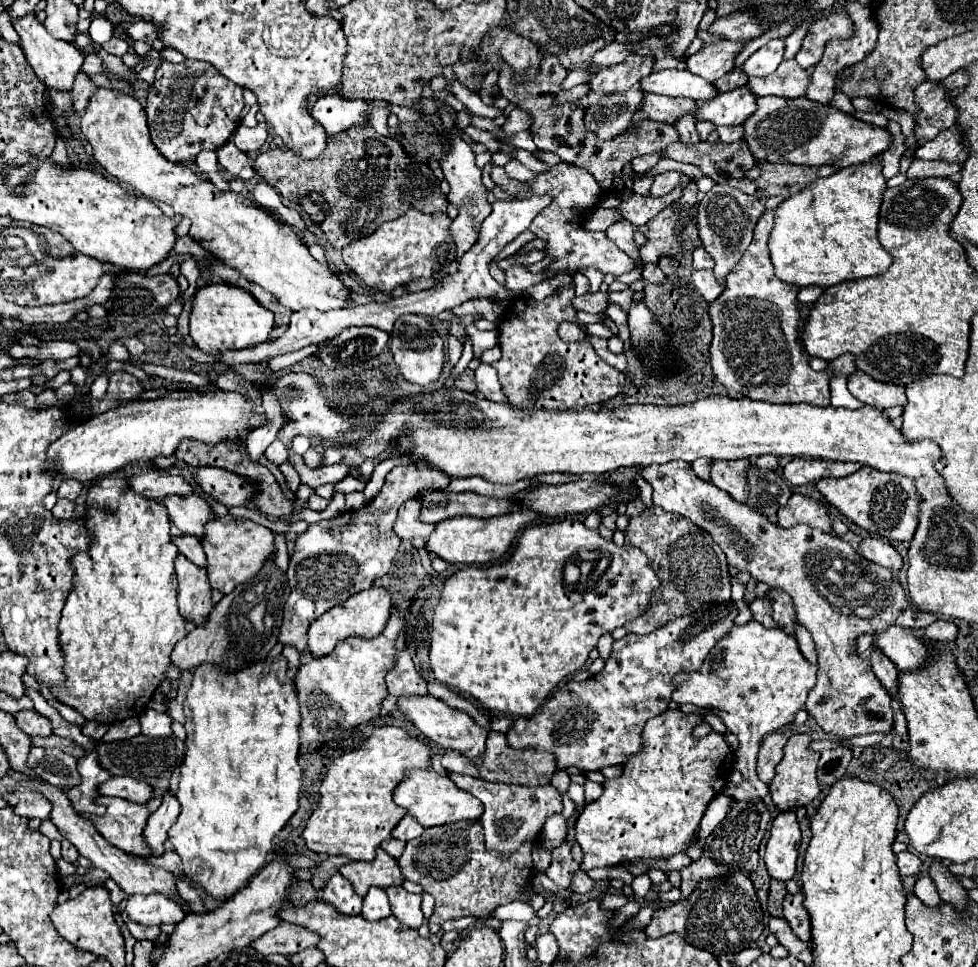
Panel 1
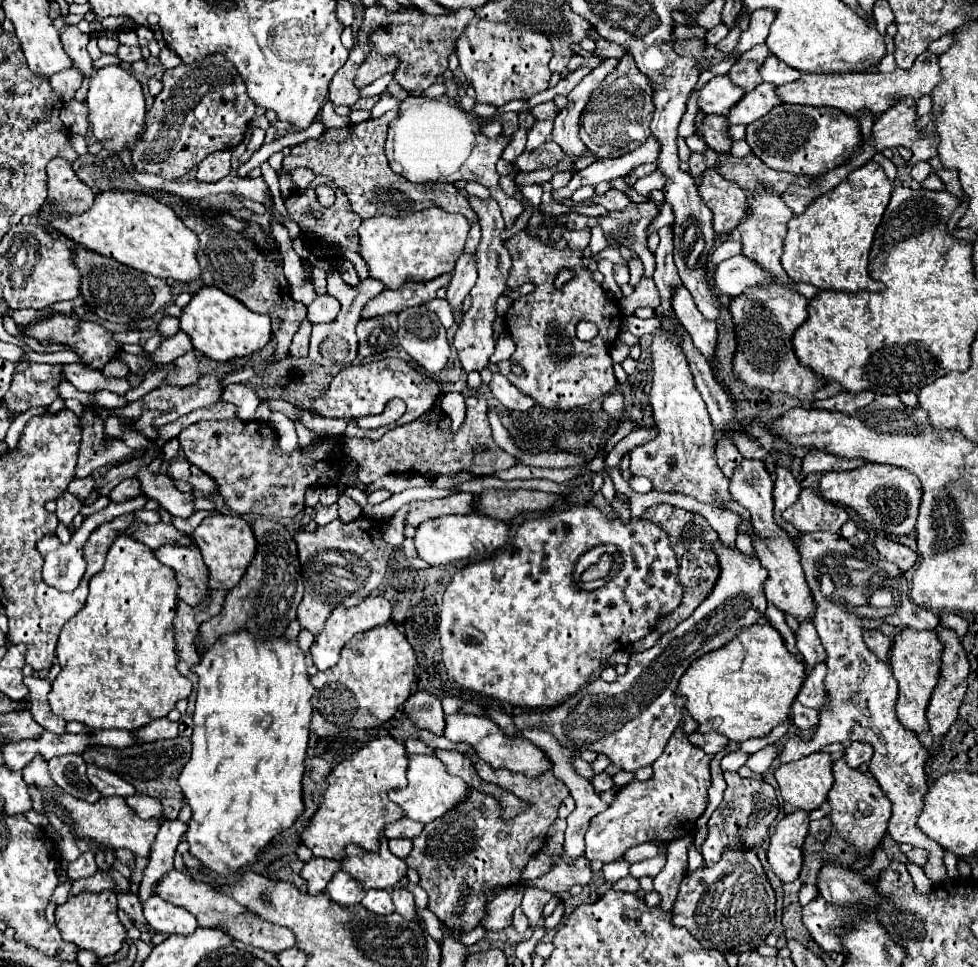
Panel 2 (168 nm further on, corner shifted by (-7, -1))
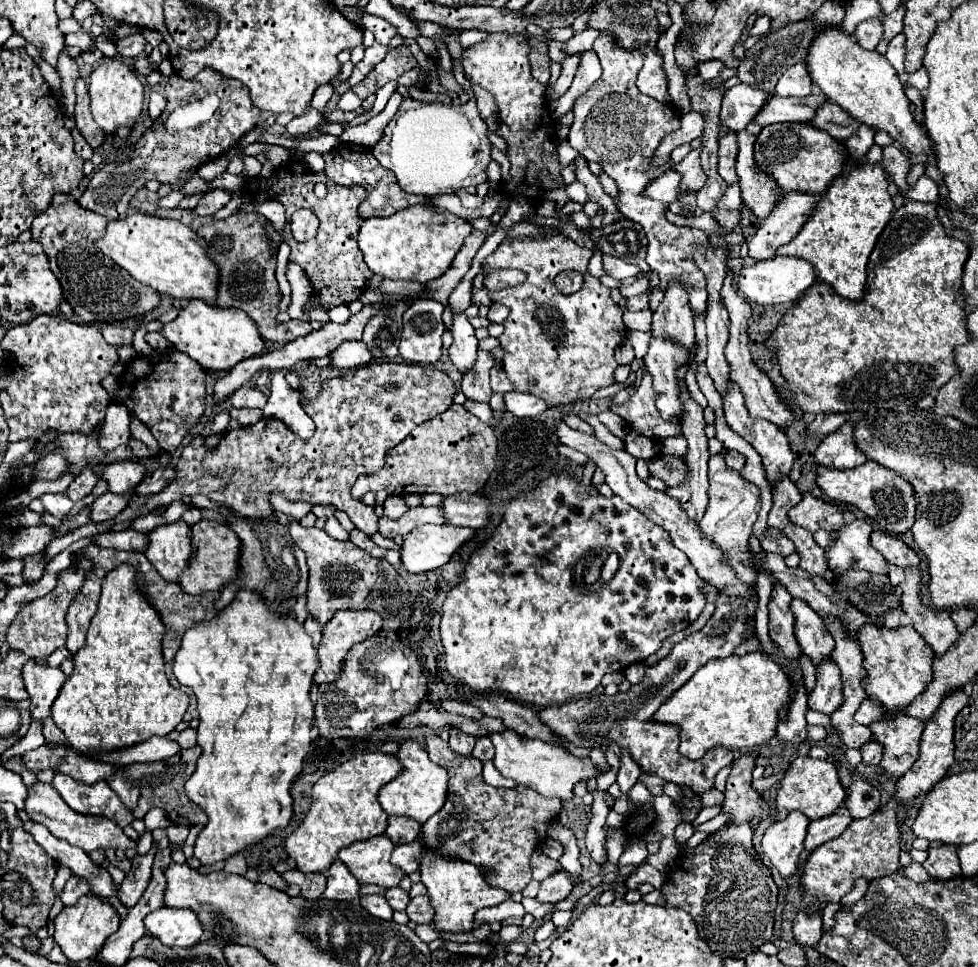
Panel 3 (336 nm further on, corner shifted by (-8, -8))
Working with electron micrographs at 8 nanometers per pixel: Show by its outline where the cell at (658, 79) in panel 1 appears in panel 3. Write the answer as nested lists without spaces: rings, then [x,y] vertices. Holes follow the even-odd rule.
[[[739,83],[725,91],[723,103],[721,103],[721,125],[731,131],[745,129],[753,117],[759,113],[761,105],[767,101],[767,93],[753,89],[745,83]]]

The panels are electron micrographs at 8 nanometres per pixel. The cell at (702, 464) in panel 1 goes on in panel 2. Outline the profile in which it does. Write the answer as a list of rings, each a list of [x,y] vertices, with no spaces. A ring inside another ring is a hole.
[[[720,438],[716,442],[716,464],[722,470],[722,474],[726,478],[730,478],[740,462],[742,462],[742,454],[738,452],[738,448],[734,448],[734,444],[730,440]]]

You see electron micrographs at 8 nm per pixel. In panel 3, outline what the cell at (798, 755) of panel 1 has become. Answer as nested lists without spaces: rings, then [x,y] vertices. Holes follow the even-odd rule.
[[[797,757],[795,763],[787,769],[787,775],[783,777],[779,791],[777,791],[777,819],[785,819],[791,811],[805,813],[811,821],[821,819],[825,815],[831,815],[835,809],[843,805],[847,797],[845,787],[839,781],[839,773],[831,761],[825,759],[811,759],[811,757]]]

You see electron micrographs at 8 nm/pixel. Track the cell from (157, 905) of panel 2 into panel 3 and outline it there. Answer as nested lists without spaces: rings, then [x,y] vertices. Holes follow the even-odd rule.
[[[161,907],[145,917],[145,929],[165,945],[189,947],[201,941],[203,925],[191,909]]]

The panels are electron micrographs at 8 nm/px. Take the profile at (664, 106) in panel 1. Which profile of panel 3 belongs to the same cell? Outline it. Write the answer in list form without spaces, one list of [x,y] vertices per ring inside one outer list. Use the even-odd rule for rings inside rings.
[[[729,131],[719,141],[719,175],[727,181],[727,185],[731,185],[733,181],[737,181],[737,173],[735,173],[735,151],[737,151],[735,133]]]

